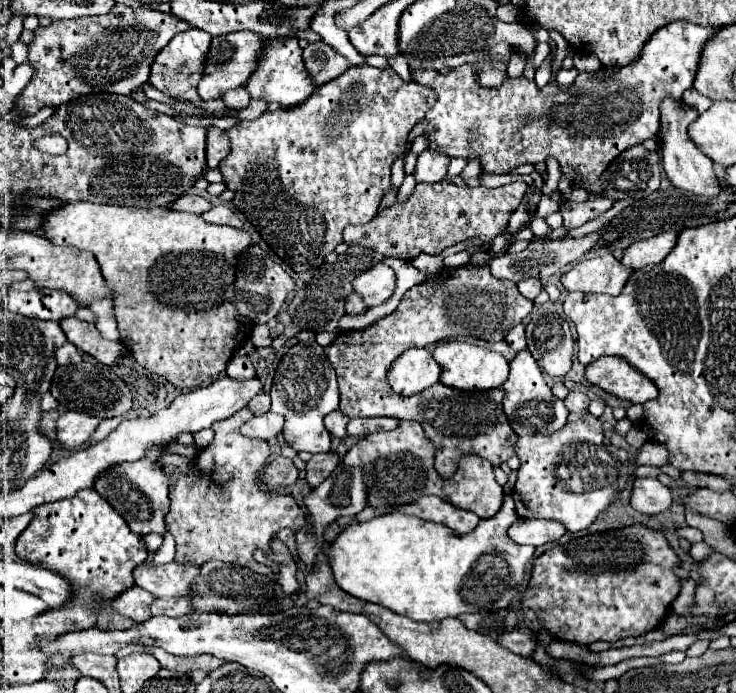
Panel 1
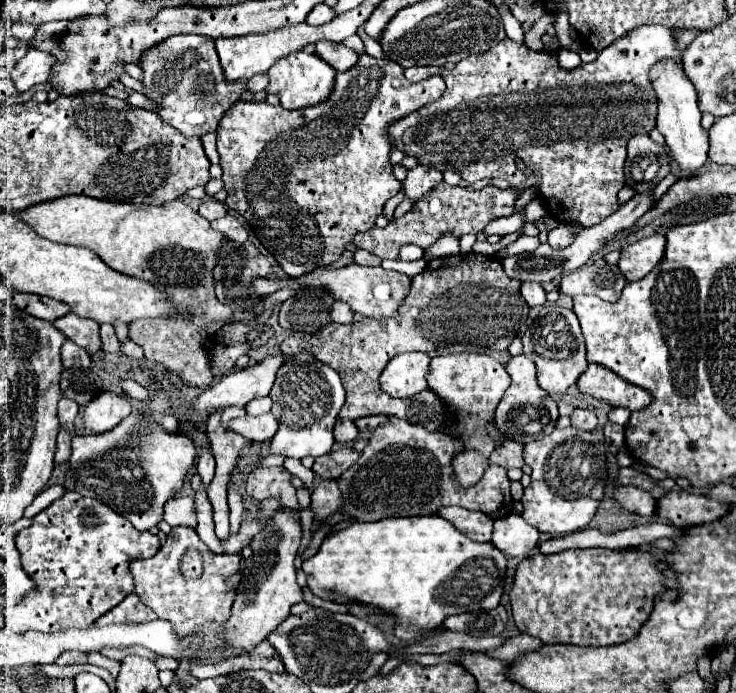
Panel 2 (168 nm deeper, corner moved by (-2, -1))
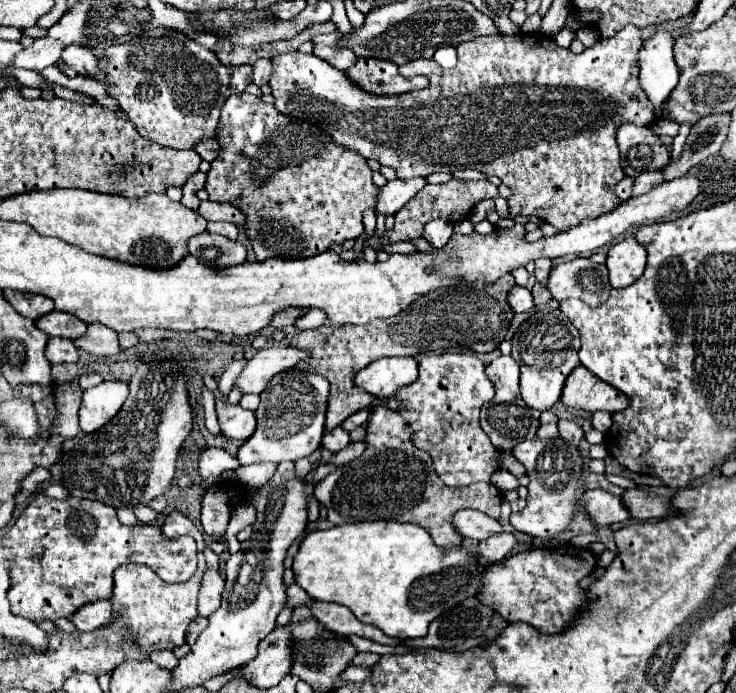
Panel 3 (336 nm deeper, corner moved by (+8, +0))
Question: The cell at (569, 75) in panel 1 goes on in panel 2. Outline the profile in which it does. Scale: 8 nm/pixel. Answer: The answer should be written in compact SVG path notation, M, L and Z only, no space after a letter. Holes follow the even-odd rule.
M560 49L558 63L560 63L560 67L562 67L562 69L576 69L576 67L582 63L582 59L580 59L580 57L578 57L578 53L574 53L574 51Z

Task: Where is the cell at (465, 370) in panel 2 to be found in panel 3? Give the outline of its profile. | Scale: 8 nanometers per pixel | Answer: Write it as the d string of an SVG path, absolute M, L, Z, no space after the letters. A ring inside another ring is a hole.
M447 352L426 353L418 362L418 378L414 384L392 394L404 406L398 410L412 428L412 442L432 458L438 478L446 486L470 486L474 482L490 482L498 466L498 450L482 432L478 416L482 404L494 398L494 388L484 374L484 364L473 354Z

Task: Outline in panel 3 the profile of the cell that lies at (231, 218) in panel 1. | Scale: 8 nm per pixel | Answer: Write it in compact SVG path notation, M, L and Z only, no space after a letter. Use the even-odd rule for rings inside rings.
M208 222L208 230L226 236L228 240L236 240L238 238L238 228L230 222Z

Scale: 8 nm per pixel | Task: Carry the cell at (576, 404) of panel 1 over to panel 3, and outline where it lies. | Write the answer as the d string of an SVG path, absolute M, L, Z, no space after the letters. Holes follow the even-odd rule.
M560 420L558 422L558 430L560 430L560 436L564 438L566 444L578 448L584 432L582 432L582 428L576 422L572 422L572 420Z

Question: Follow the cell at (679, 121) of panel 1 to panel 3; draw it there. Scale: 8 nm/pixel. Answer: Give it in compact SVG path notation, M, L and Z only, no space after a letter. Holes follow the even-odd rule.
M656 32L640 48L640 86L658 110L678 84L678 66L672 56L674 38L670 32Z

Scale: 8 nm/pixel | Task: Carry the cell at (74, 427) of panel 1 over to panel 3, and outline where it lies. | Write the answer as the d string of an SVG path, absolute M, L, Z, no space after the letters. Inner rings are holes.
M102 382L94 388L84 390L82 406L80 406L80 428L82 432L90 434L110 422L122 404L128 398L128 384L126 382Z

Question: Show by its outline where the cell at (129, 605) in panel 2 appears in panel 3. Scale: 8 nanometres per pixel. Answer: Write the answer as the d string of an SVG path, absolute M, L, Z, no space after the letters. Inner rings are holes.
M100 600L92 604L84 604L70 616L72 624L76 626L78 632L92 632L104 624L110 622L112 618L112 606L110 600Z

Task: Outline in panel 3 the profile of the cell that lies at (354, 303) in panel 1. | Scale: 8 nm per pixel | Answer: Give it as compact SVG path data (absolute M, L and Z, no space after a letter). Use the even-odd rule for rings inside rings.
M308 310L308 314L302 314L300 320L296 320L296 328L298 330L308 330L308 328L318 328L322 324L326 324L328 318L324 316L324 312L320 310Z

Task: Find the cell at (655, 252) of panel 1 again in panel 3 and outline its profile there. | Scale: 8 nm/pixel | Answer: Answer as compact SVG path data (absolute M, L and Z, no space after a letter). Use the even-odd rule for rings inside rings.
M624 238L622 242L610 246L606 266L612 288L626 288L642 276L646 266L646 248L634 238Z

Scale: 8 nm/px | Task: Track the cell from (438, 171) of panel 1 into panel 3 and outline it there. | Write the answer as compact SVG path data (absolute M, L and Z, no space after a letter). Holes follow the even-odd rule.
M410 178L410 180L392 180L386 182L386 186L380 188L378 200L376 200L376 212L378 214L394 214L400 210L416 192L420 192L426 186L426 178Z

